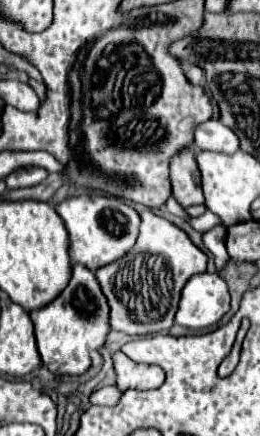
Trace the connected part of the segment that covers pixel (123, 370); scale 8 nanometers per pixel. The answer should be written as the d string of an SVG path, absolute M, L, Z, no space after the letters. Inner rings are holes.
M122 351L114 353L114 369L116 369L116 385L120 391L128 389L154 389L164 383L162 367L148 365L148 363L136 363L130 357L126 357Z

